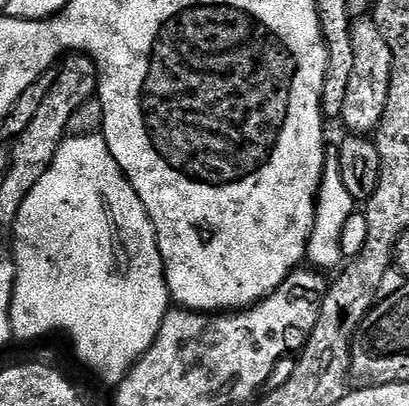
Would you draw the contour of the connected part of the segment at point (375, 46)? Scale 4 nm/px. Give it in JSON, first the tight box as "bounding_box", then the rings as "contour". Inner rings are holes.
{"bounding_box":[342,17,392,136],"contour":[[[357,17],[351,25],[351,42],[354,48],[354,70],[349,76],[347,92],[342,96],[342,120],[347,131],[355,135],[368,136],[380,126],[389,102],[389,87],[392,85],[392,55],[377,26],[375,19]]]}

